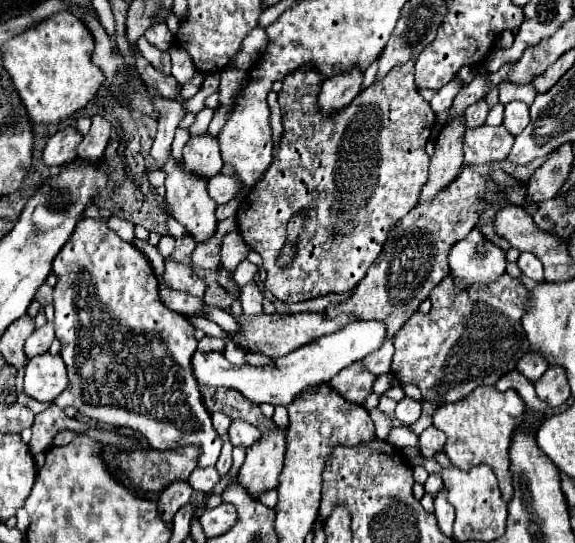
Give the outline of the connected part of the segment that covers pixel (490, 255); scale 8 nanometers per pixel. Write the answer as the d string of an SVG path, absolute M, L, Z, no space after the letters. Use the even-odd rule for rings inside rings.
M473 228L467 238L453 244L449 250L451 276L459 286L489 284L505 272L507 258L505 250L489 242L479 228Z

